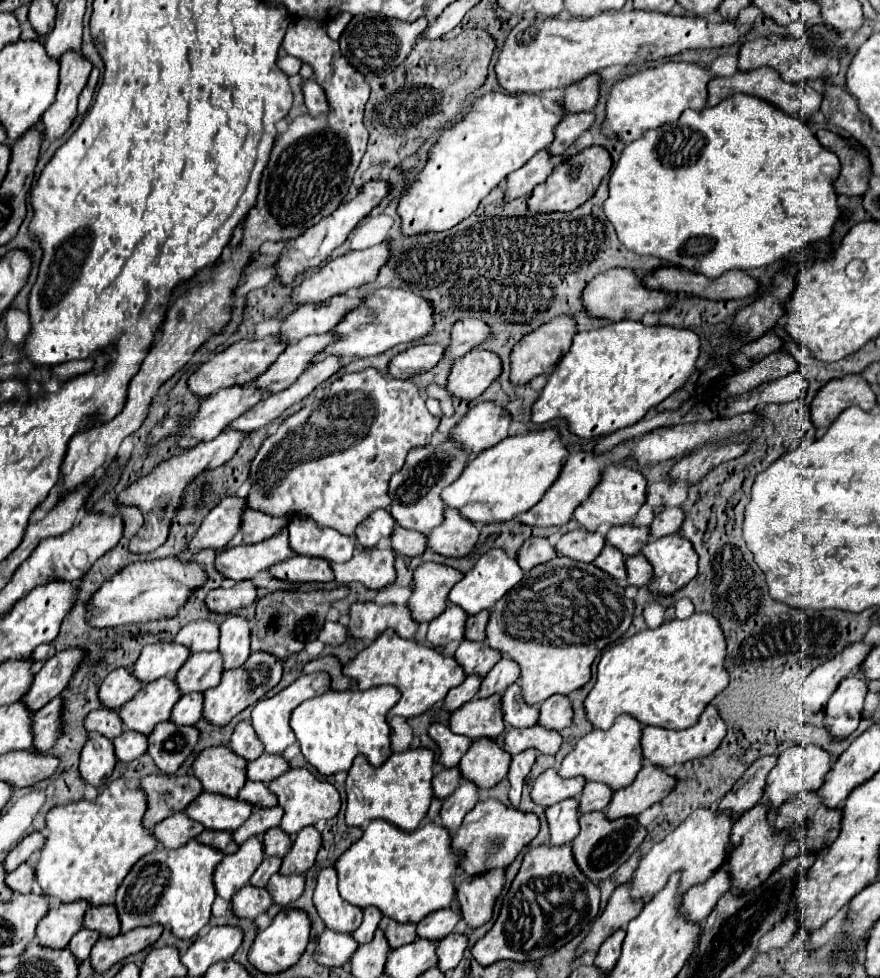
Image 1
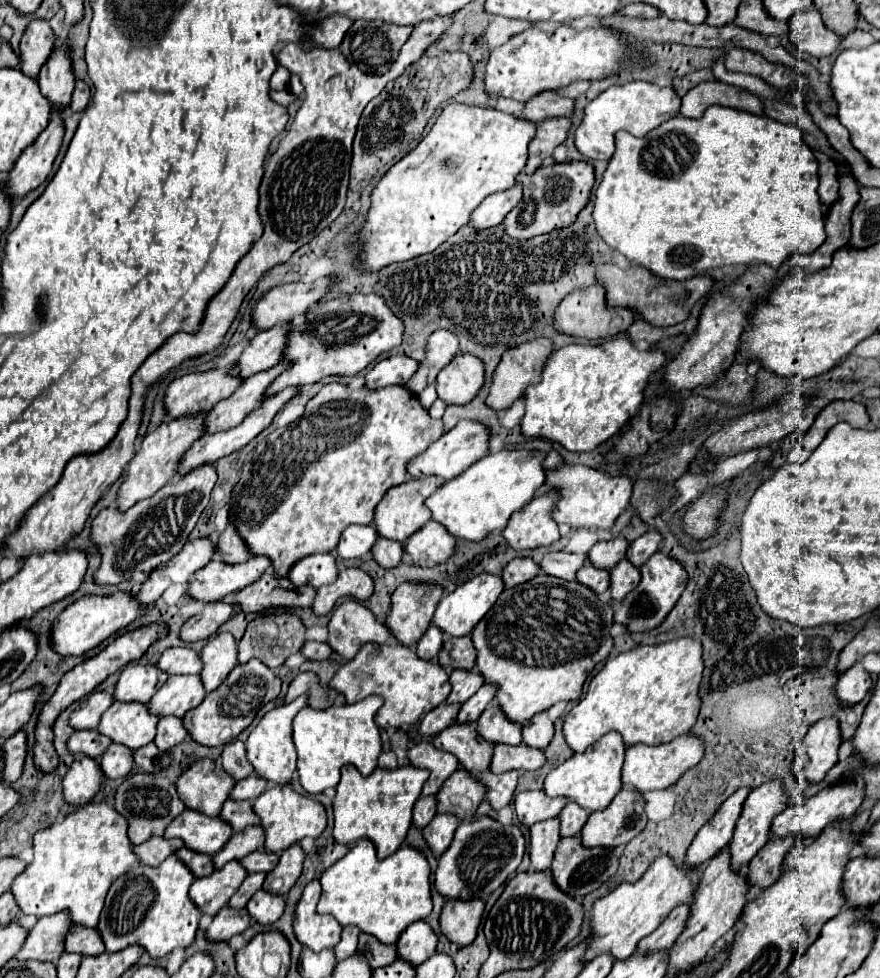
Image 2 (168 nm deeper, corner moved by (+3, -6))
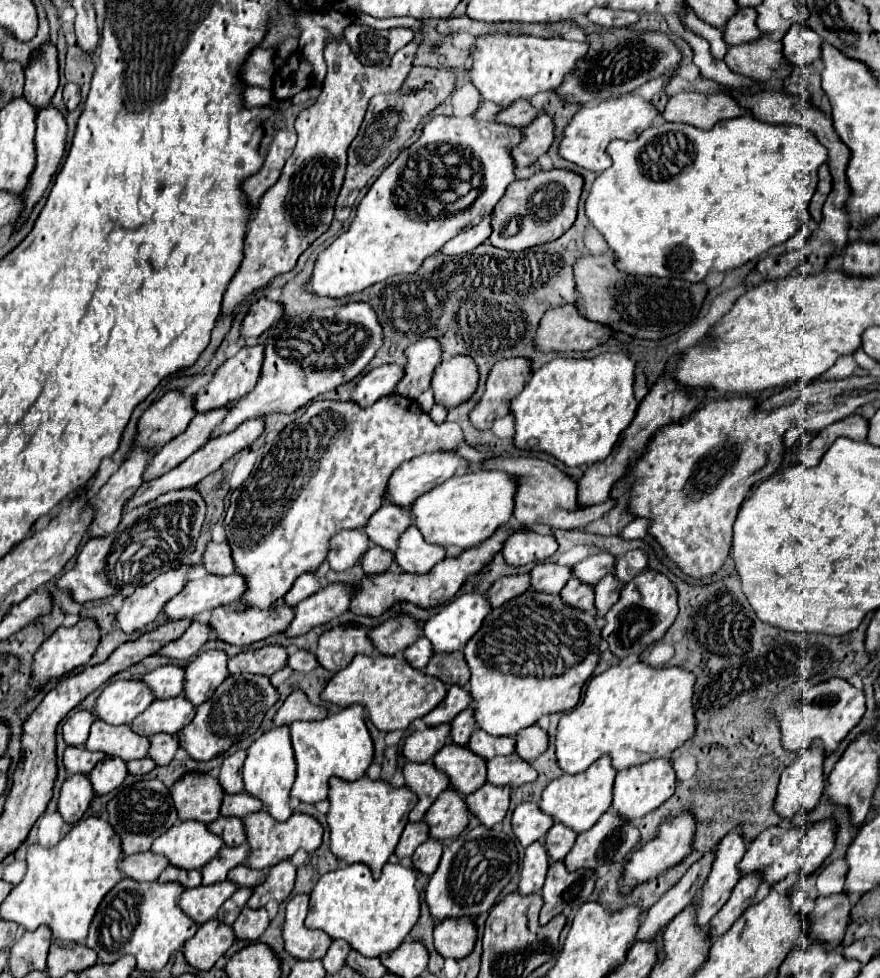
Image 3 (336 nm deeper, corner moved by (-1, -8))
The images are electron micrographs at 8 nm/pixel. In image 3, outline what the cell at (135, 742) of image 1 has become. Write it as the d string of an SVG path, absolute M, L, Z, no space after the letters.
M103 758L93 772L89 774L89 780L93 784L93 790L97 794L107 794L123 784L127 776L127 762L117 760L117 758Z

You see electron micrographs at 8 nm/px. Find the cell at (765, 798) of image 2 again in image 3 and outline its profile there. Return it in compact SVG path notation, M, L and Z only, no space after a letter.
M733 828L725 840L721 840L717 848L717 858L713 862L713 870L701 888L699 896L695 902L699 904L699 914L697 914L697 924L707 924L729 900L731 890L741 878L741 872L737 872L737 864L741 862L741 856L745 854L745 836Z

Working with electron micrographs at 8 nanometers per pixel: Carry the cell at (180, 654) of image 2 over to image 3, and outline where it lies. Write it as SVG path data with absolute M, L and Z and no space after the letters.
M165 664L163 668L147 672L143 680L149 684L155 698L179 696L185 688L185 668L177 664Z

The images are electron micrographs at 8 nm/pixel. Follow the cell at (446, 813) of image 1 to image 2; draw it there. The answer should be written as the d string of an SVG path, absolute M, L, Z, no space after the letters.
M437 814L437 816L423 828L423 838L425 838L429 850L431 850L435 856L441 856L441 854L449 848L457 826L459 826L457 820L455 820L455 818L449 818L449 814Z

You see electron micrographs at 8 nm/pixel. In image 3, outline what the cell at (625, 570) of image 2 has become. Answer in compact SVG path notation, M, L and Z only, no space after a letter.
M607 574L603 576L603 580L595 586L595 606L597 606L597 616L605 616L609 612L609 608L619 600L621 596L621 588L625 584L621 584L617 580L617 576Z

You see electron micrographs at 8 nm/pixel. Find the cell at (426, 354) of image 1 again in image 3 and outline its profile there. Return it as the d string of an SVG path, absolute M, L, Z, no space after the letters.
M385 364L373 368L359 380L351 400L361 406L371 406L379 398L393 394L393 388L401 382L401 376L405 376L405 368L399 364Z

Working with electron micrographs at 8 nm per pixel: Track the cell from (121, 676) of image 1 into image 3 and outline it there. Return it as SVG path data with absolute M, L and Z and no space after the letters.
M77 710L63 726L65 742L71 746L83 746L93 722L95 722L93 710Z

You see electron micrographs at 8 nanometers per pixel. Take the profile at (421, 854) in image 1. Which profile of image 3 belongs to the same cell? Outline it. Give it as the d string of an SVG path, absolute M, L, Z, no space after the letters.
M347 864L327 872L315 884L305 924L307 928L321 928L333 938L347 940L351 948L369 958L393 952L417 924L421 914L415 882L417 872L403 864L385 864L383 874L377 880L367 864Z

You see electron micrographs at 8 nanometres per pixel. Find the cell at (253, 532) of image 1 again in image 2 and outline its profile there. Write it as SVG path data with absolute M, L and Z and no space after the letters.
M227 526L217 540L215 546L221 562L225 564L239 564L245 562L247 558L251 558L249 550L245 550L245 542L241 542L241 538L237 538L237 532L233 530L233 526Z

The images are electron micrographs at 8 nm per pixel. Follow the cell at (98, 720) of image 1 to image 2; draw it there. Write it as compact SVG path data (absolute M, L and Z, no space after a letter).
M77 730L73 732L73 736L67 740L67 750L71 754L83 754L89 756L93 760L99 760L99 756L107 750L109 746L109 738L105 738L103 734L97 734L95 730Z

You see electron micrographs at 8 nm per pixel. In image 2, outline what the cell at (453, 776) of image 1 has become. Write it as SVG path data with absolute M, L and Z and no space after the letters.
M427 796L427 798L419 798L415 802L415 806L413 806L413 826L415 828L423 828L433 820L433 816L437 812L437 806L435 806L433 798L435 796Z

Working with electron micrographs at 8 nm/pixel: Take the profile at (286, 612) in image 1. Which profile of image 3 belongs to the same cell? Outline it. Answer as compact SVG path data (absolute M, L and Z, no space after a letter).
M269 644L259 650L247 650L229 660L229 672L253 672L253 674L265 674L271 676L287 666L287 648L281 644Z

